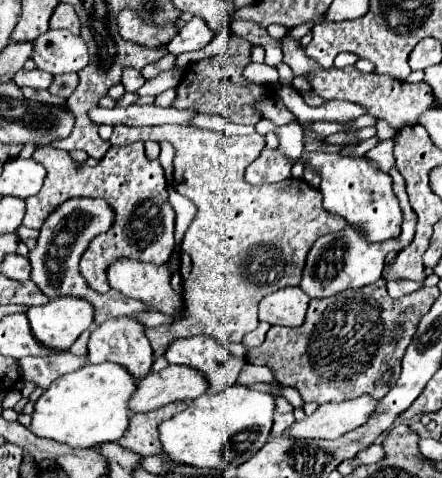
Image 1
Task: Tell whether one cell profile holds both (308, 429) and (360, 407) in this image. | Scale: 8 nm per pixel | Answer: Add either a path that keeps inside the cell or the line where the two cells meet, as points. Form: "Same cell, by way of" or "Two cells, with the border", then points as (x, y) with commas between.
Same cell, by way of (333, 416)

